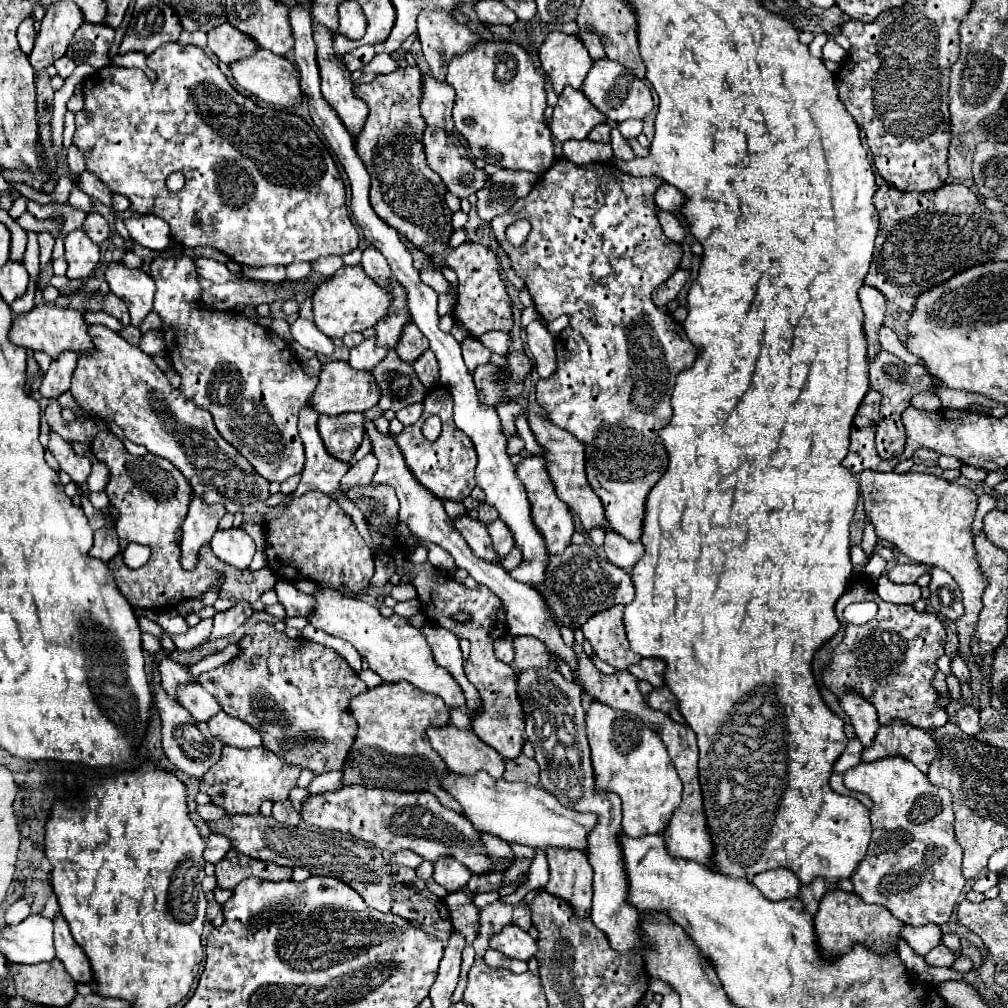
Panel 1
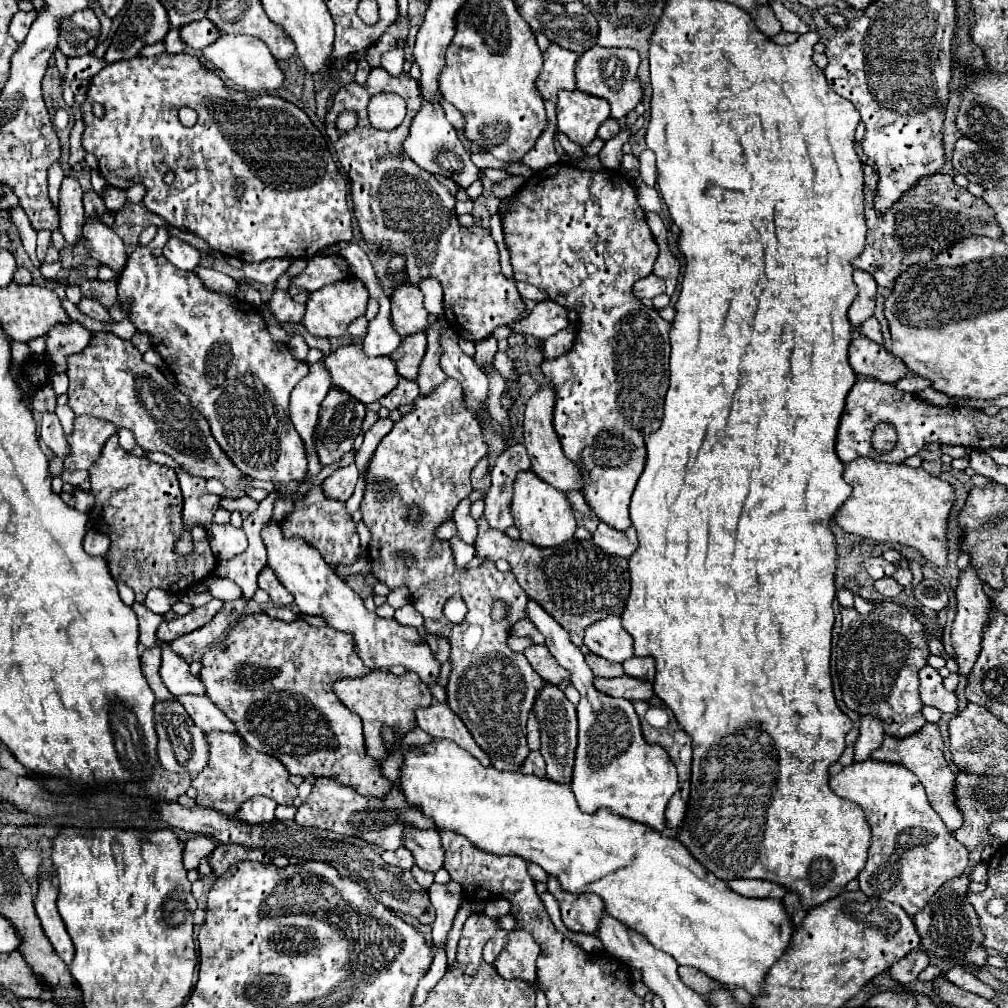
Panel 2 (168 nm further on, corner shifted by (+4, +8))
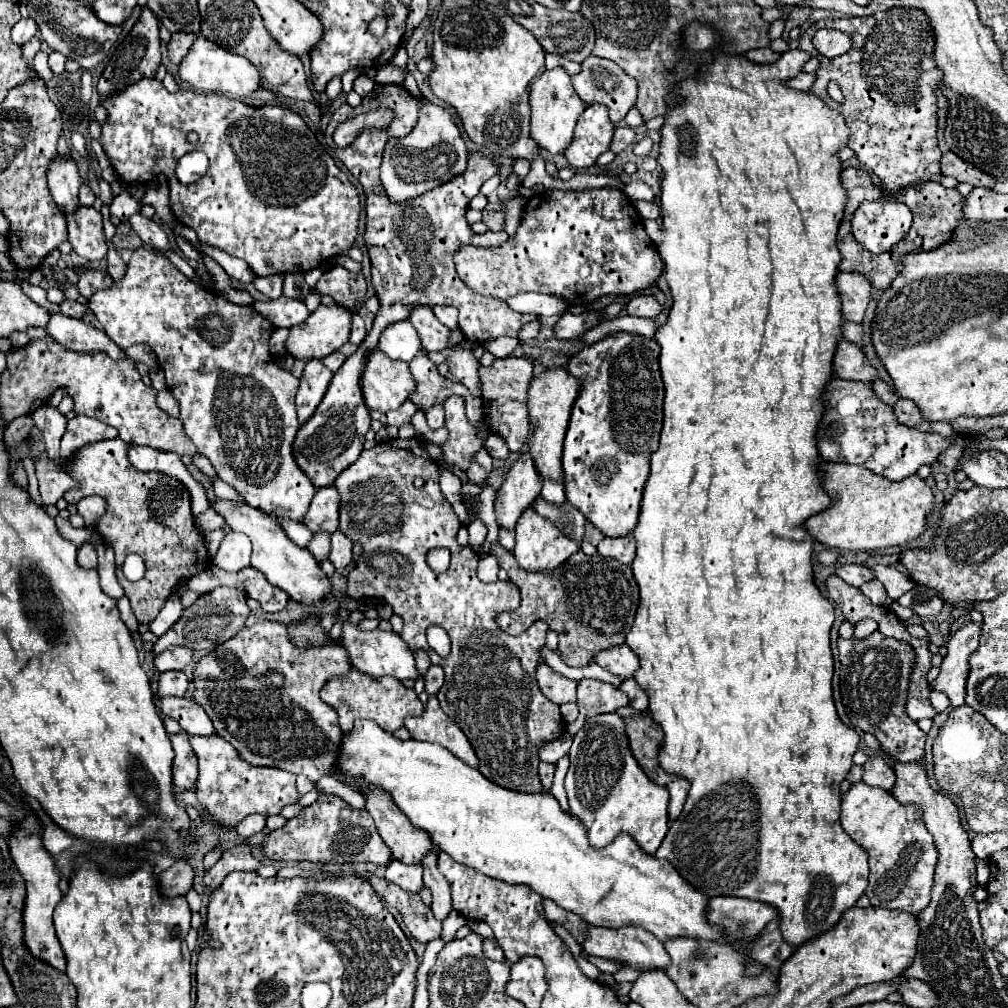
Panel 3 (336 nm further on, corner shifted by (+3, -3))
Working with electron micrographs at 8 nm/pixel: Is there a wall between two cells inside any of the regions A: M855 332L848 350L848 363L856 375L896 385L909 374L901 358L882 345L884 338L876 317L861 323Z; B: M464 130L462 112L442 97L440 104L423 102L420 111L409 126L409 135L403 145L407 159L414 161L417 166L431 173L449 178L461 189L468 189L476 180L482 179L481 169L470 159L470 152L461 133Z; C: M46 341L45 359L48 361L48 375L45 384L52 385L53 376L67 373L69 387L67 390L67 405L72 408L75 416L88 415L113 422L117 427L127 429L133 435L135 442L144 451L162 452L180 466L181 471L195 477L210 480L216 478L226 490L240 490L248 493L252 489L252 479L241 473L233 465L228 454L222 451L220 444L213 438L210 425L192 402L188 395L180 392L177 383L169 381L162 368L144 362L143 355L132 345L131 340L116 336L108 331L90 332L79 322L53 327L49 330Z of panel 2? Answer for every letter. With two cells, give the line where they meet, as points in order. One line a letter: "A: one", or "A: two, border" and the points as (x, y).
A: two, border (855, 333), (860, 333), (881, 345)
B: two, border (440, 103), (446, 119), (460, 134)
C: two, border (93, 333), (83, 349), (72, 353), (66, 359), (67, 372)

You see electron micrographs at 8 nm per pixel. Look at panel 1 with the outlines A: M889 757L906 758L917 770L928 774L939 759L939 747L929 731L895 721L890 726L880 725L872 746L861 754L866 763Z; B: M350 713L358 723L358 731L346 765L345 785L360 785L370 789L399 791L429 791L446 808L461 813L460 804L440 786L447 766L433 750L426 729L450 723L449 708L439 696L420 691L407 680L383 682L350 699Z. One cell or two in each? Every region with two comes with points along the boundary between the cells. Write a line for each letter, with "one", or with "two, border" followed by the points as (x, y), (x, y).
A: one
B: one

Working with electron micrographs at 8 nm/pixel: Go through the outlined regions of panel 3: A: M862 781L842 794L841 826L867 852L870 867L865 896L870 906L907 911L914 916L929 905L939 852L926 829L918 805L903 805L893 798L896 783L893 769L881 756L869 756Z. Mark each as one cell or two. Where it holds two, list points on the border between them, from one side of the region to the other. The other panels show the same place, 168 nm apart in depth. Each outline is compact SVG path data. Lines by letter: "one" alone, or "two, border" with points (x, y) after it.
A: two, border (862, 782), (872, 786), (880, 786), (891, 793)

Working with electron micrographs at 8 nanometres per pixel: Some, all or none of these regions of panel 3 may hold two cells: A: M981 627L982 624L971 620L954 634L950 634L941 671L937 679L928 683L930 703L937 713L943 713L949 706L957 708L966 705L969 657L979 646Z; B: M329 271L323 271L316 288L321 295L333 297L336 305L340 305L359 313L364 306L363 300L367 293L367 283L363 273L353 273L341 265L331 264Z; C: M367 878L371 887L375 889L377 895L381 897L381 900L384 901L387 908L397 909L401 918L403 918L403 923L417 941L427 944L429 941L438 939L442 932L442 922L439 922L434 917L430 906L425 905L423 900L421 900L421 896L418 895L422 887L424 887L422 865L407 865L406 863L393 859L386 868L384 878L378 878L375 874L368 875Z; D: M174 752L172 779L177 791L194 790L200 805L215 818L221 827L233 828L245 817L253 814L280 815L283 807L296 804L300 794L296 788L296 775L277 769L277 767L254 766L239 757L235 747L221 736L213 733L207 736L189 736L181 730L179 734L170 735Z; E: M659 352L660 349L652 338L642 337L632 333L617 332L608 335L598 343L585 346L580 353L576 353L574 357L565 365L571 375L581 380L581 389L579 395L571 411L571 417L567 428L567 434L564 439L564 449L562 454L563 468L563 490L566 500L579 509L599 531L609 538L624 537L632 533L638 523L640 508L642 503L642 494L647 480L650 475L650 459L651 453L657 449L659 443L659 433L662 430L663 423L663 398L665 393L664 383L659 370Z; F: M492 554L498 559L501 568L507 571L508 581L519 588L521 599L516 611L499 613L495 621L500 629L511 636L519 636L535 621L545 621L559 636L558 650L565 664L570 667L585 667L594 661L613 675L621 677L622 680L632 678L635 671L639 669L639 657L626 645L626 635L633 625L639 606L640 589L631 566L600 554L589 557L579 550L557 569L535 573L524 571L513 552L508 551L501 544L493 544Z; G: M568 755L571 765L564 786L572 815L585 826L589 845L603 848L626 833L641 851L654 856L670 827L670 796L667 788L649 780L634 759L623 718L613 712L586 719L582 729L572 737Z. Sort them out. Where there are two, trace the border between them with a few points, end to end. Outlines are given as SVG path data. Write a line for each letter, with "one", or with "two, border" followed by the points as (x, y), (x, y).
A: two, border (930, 692), (933, 690), (942, 692), (950, 705)
B: one
C: two, border (383, 878), (405, 890), (418, 893)
D: two, border (190, 736), (188, 741), (197, 759), (197, 778), (194, 790)
E: one
F: two, border (625, 644), (602, 649), (593, 658), (594, 660)
G: one

